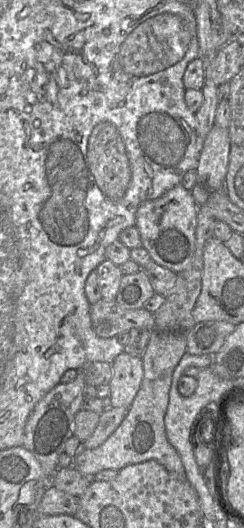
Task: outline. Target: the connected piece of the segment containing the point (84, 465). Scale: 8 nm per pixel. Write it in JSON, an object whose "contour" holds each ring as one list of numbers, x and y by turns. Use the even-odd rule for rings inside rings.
{"contour":[[151,330,149,342,141,356,144,371,143,379,125,418,100,446,92,449,80,449,72,466,83,475,92,478,101,470,120,470,130,464,155,460,175,478,187,479,181,458,177,450,168,441,164,425,172,374,181,357,187,352,186,346,187,332]]}

